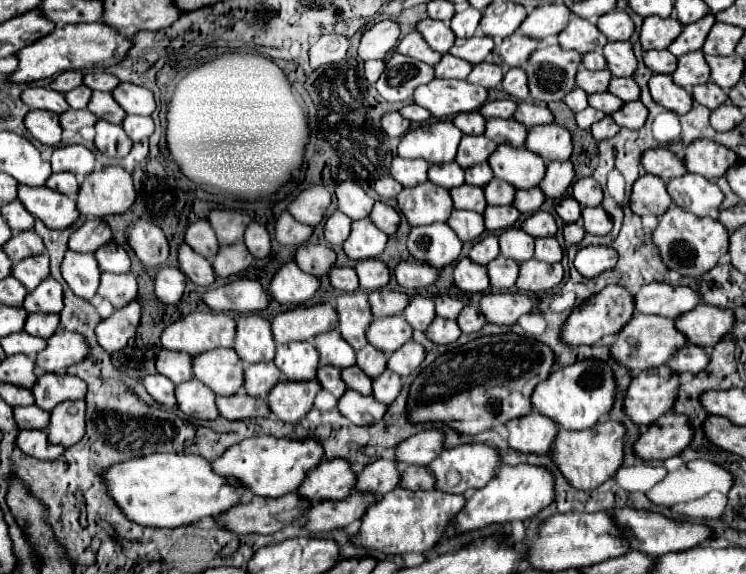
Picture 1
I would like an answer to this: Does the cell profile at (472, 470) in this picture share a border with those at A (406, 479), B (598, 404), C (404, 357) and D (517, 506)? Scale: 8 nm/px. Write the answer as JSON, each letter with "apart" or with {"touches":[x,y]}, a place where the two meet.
{"A":{"touches":[432,475]},"B":"apart","C":"apart","D":{"touches":[487,482]}}

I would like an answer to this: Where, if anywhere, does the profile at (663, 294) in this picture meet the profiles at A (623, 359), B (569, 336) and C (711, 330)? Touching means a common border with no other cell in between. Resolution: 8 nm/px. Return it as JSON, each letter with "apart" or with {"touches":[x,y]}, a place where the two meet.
{"A":{"touches":[655,314]},"B":{"touches":[633,302]},"C":{"touches":[688,310]}}

